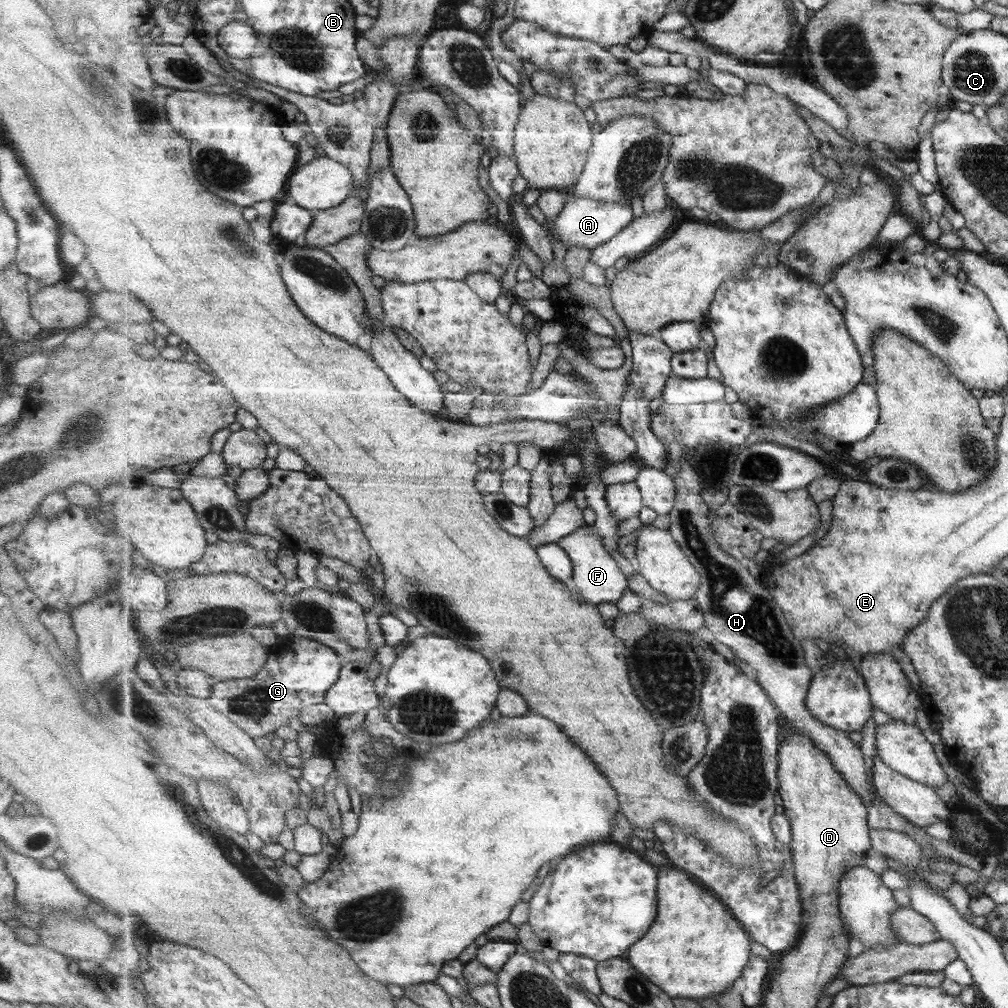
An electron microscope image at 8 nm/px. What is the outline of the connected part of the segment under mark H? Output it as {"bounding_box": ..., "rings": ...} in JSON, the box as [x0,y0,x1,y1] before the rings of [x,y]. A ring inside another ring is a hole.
{"bounding_box":[668,454,875,807],"rings":[[[682,454],[679,461],[680,469],[674,481],[678,486],[678,497],[674,509],[668,514],[670,518],[669,530],[675,537],[675,540],[686,551],[686,555],[694,563],[695,568],[702,574],[702,585],[695,596],[695,600],[704,610],[706,628],[709,629],[716,639],[725,644],[741,661],[751,666],[757,672],[757,682],[770,694],[774,703],[783,716],[793,723],[793,726],[800,733],[807,735],[834,763],[834,767],[846,779],[848,785],[858,794],[867,807],[873,803],[875,795],[870,789],[871,774],[867,768],[867,763],[860,743],[851,740],[849,733],[837,730],[832,726],[827,726],[819,722],[812,712],[806,707],[806,698],[813,680],[813,670],[805,662],[805,650],[796,636],[793,636],[793,629],[789,626],[789,621],[781,609],[781,606],[775,601],[774,595],[770,589],[762,585],[762,582],[755,579],[755,576],[749,572],[745,562],[731,556],[726,550],[723,550],[715,533],[710,530],[711,508],[703,501],[703,486],[699,482],[699,474],[693,470],[693,466],[685,460]]]}

